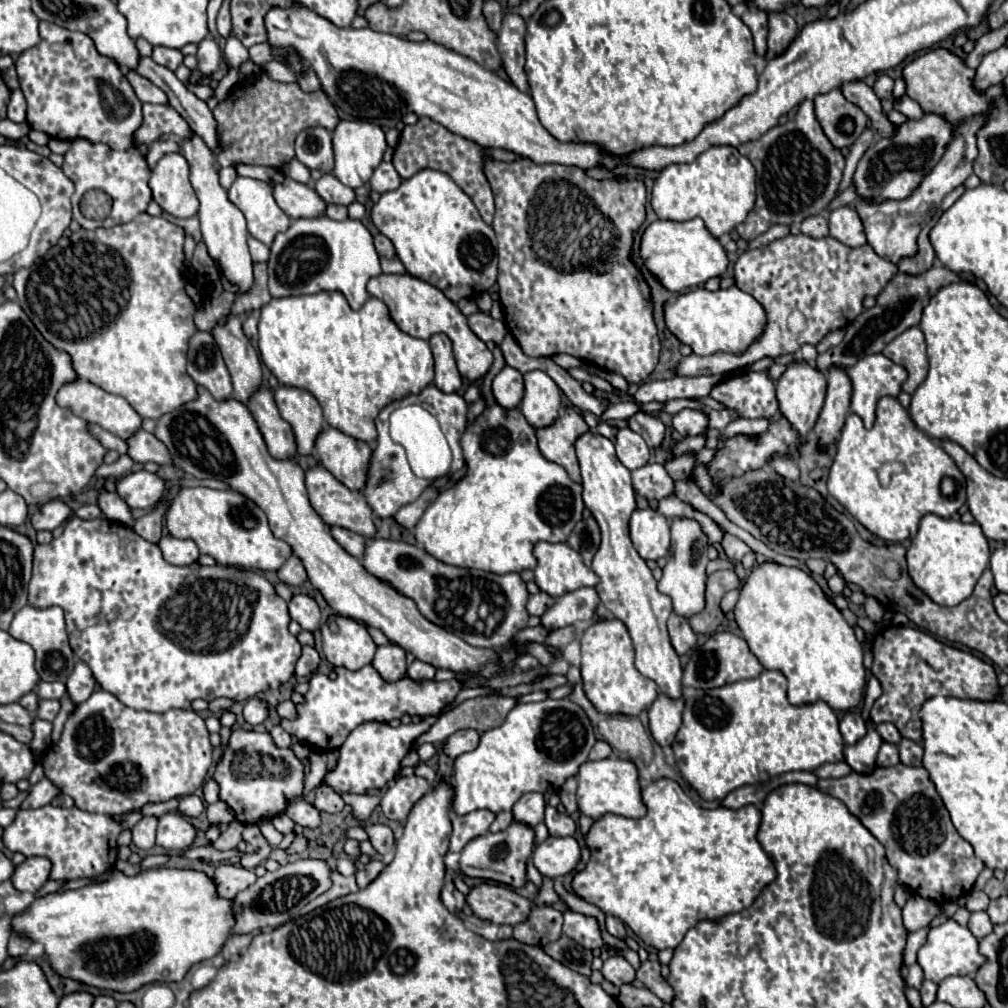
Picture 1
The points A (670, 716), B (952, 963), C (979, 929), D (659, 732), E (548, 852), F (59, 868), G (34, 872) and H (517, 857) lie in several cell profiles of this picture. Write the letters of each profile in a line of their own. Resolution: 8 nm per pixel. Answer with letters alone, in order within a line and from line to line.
A D
B
C
E
F
G
H

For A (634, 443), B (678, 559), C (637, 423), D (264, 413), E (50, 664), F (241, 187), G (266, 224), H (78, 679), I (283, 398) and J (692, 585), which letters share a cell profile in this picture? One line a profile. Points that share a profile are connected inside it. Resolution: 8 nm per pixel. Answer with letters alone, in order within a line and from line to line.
A
B J
C
D
E
F G
H
I

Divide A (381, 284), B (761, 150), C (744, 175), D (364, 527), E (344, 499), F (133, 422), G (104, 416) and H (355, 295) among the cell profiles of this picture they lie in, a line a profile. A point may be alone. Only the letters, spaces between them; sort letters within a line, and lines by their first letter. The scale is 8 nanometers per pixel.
A
B
C
D E
F G
H

